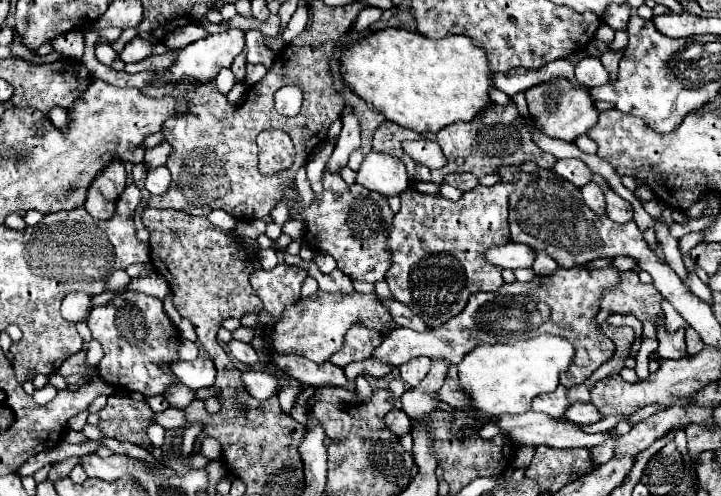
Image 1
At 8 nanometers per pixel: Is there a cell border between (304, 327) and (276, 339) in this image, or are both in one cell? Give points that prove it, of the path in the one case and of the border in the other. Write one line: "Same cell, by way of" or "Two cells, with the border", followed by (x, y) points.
Same cell, by way of (290, 334)

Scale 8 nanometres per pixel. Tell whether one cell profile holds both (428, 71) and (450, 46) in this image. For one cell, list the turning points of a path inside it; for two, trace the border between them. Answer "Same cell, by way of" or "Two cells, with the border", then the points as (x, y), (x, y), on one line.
Same cell, by way of (432, 71)

